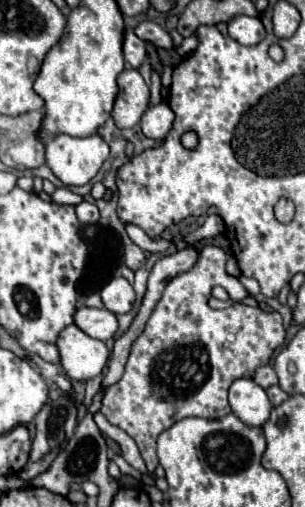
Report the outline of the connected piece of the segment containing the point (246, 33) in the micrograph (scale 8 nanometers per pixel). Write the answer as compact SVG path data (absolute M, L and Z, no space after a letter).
M234 16L228 22L228 34L246 46L254 46L260 40L264 40L266 30L262 26L262 22L258 18L250 18L250 16Z

